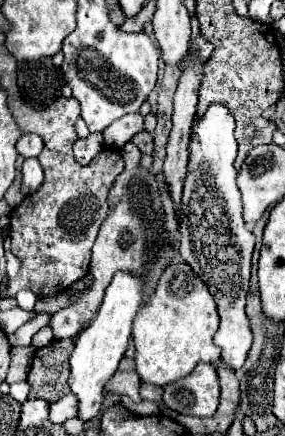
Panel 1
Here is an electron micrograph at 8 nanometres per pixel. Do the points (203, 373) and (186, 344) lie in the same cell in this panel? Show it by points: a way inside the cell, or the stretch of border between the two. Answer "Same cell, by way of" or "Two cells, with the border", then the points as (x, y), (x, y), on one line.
Two cells, with the border (163, 387), (171, 382), (178, 382), (187, 374), (190, 374), (199, 362), (216, 365)

